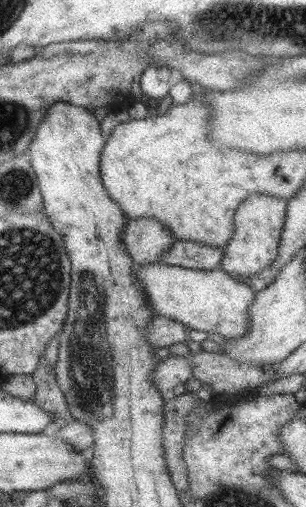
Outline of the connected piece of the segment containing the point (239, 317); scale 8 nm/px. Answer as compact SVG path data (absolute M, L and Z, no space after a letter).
M161 262L141 265L134 270L134 277L140 282L141 289L147 297L150 308L154 310L155 315L164 316L189 326L193 330L200 330L207 334L220 334L225 339L240 337L248 325L246 317L247 307L252 303L255 293L251 285L247 286L237 278L231 278L231 275L220 270L214 269L192 269L177 265L166 265Z

